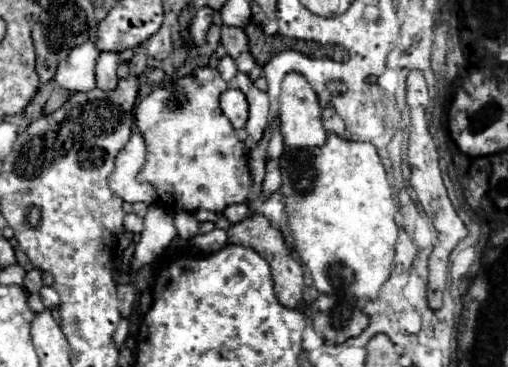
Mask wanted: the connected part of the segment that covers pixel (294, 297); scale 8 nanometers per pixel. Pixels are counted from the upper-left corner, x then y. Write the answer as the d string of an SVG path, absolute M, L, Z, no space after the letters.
M251 216L251 218L245 218L239 224L233 224L227 230L227 236L229 236L229 244L251 246L255 252L259 252L269 262L269 266L273 270L273 282L275 282L277 300L285 308L297 310L299 304L301 304L301 294L303 294L303 268L301 268L301 264L297 260L291 258L285 242L281 238L281 232L275 230L267 218L263 218L263 216Z

